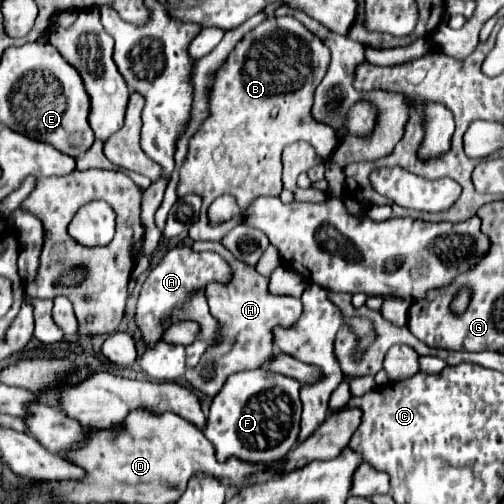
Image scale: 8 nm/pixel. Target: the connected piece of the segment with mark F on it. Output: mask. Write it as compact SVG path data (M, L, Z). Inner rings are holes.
M267 369L231 375L211 403L205 427L207 439L215 445L217 459L225 461L229 455L235 455L243 461L275 461L295 447L299 441L301 417L299 387L299 381Z

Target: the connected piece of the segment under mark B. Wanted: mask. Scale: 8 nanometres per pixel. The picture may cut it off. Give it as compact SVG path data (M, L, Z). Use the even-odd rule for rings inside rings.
M295 17L269 19L261 25L261 33L259 27L255 27L237 43L225 65L217 71L217 79L213 83L211 99L209 99L211 115L201 125L199 133L189 141L189 157L181 167L181 181L177 187L179 197L187 193L197 193L203 199L198 220L189 226L191 239L221 241L235 225L243 221L243 215L235 215L231 221L223 223L221 227L209 227L207 211L211 201L219 195L225 193L235 195L237 205L241 209L247 209L257 197L279 197L279 193L283 191L281 151L285 145L295 141L311 141L319 157L323 159L331 157L337 145L335 133L323 123L317 125L315 119L311 119L311 93L319 85L321 77L327 73L329 61L331 61L331 51L323 45L323 41L317 35L313 35ZM303 65L307 65L309 77L303 77Z

